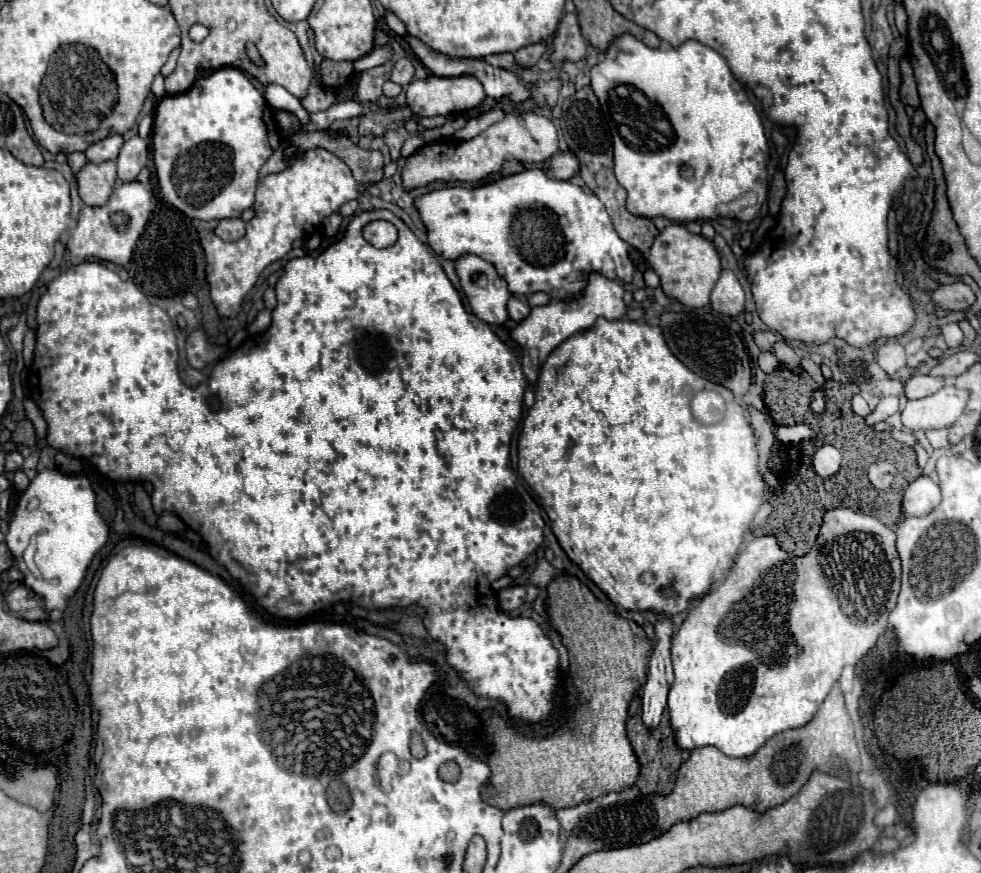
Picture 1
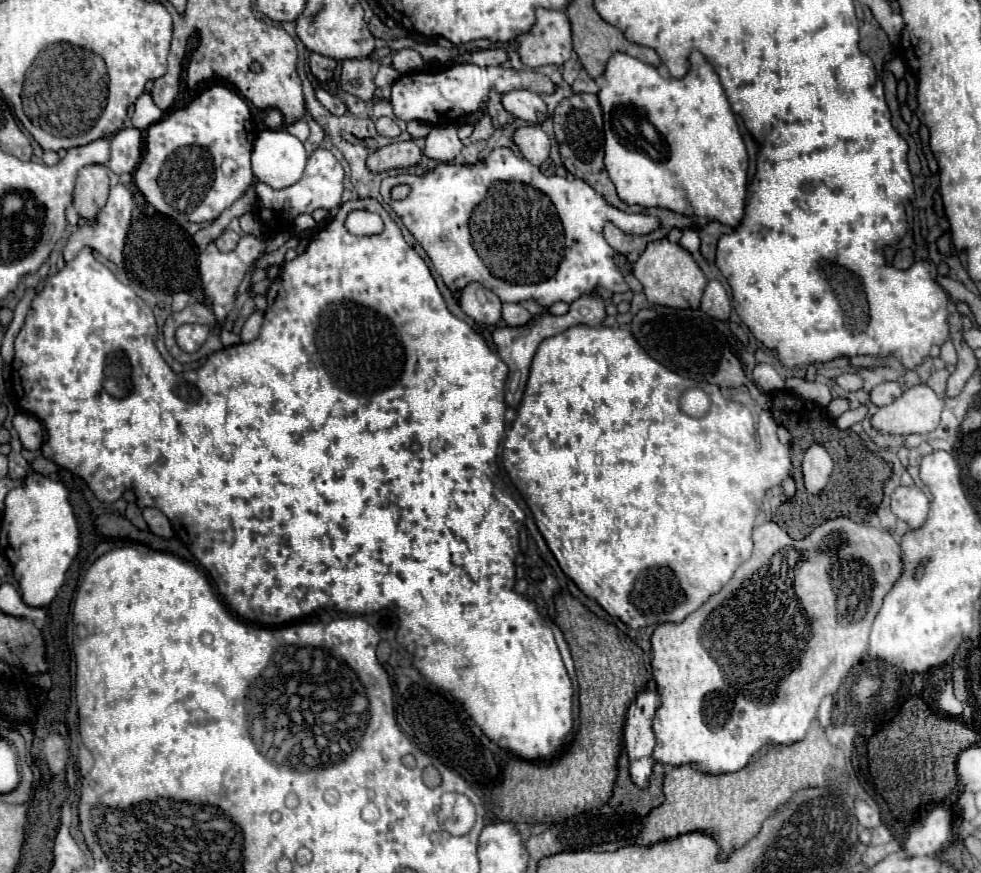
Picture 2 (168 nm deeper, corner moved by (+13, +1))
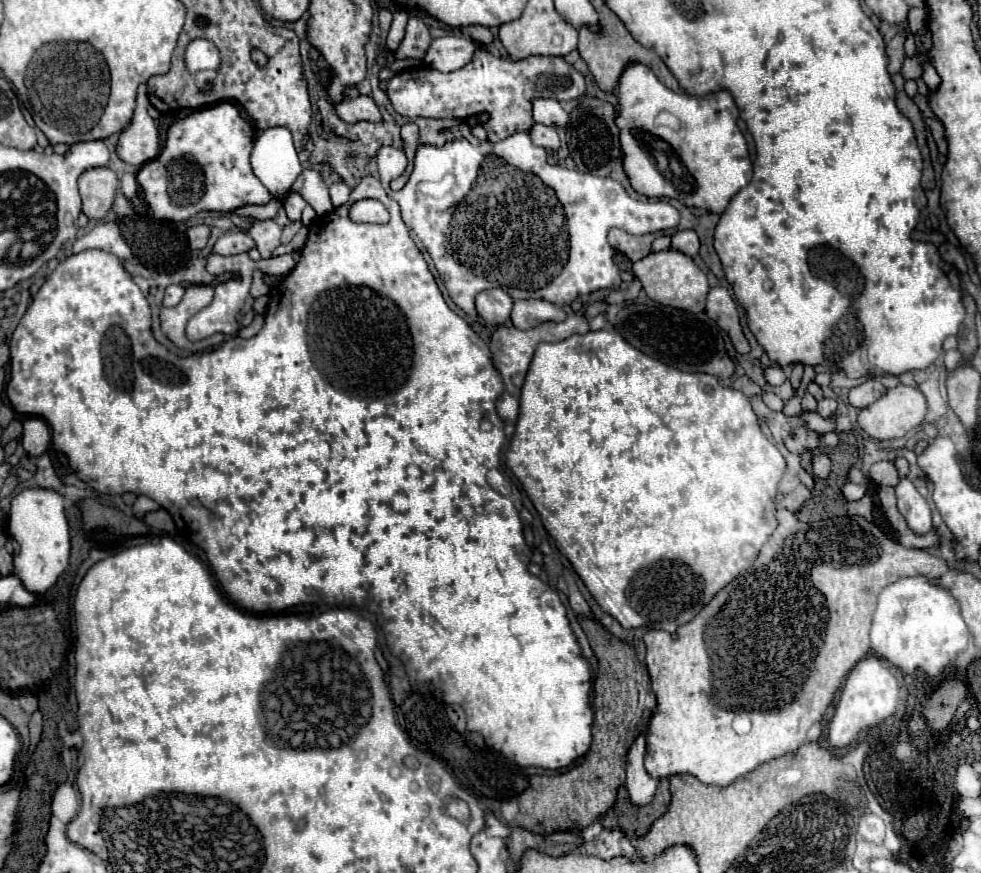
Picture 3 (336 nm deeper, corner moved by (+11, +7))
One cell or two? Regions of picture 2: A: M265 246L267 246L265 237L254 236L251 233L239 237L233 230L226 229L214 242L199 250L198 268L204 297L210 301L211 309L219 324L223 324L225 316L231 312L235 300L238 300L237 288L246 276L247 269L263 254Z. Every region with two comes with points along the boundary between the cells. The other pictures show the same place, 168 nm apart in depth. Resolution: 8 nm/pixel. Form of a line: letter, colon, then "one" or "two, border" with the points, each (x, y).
A: two, border (240, 237), (236, 246), (225, 252), (218, 249), (214, 242)

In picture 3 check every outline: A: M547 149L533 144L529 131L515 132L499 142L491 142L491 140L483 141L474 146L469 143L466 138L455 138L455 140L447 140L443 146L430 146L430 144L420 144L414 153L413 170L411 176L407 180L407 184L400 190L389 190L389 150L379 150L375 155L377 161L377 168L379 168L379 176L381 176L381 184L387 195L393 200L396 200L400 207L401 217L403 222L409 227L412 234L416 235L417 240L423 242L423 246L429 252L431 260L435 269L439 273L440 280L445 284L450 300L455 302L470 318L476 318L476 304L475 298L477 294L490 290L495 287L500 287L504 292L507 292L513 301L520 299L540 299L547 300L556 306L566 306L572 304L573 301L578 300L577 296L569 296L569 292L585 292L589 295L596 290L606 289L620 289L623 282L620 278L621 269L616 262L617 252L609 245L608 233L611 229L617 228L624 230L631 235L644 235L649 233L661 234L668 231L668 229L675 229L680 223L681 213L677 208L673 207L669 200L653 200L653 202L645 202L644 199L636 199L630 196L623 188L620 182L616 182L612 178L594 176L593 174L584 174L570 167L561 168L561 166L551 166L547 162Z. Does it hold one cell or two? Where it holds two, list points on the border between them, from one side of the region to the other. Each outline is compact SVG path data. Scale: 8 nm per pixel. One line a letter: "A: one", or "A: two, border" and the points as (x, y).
A: one

